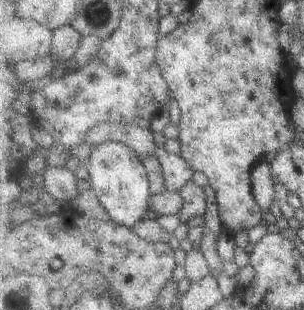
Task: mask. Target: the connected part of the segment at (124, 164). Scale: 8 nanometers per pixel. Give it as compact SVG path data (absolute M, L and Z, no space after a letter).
M104 142L93 146L88 160L93 190L112 220L124 227L131 228L144 217L151 216L151 181L147 167L139 153L122 142Z

